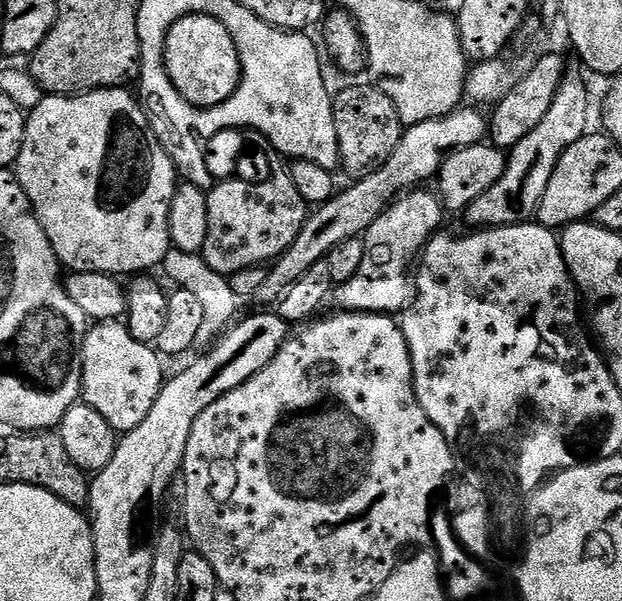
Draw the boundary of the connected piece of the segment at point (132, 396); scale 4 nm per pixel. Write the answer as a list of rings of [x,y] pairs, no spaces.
[[[96,322],[89,327],[80,357],[84,367],[83,403],[98,410],[117,434],[134,430],[134,426],[139,426],[146,414],[150,414],[154,398],[158,398],[164,385],[165,361],[160,353],[153,345],[135,340],[123,323]]]

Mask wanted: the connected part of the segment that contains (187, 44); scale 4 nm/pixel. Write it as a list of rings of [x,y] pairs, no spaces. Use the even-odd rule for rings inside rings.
[[[192,13],[179,19],[168,31],[164,62],[175,89],[196,108],[220,105],[240,84],[241,64],[236,43],[226,26],[213,16]]]

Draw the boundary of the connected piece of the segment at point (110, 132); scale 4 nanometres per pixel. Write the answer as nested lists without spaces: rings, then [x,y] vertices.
[[[99,88],[93,92],[82,92],[75,96],[45,95],[42,102],[38,102],[35,110],[27,113],[28,125],[24,131],[22,150],[18,154],[14,165],[16,180],[22,186],[28,201],[32,203],[32,212],[38,218],[42,230],[46,230],[46,238],[50,238],[50,246],[54,250],[57,260],[65,269],[72,272],[97,272],[117,278],[135,277],[137,274],[148,274],[163,265],[166,254],[172,251],[170,238],[170,208],[174,202],[174,194],[178,187],[178,173],[176,164],[166,154],[162,142],[154,134],[148,121],[148,113],[144,111],[139,99],[131,96],[128,88]]]

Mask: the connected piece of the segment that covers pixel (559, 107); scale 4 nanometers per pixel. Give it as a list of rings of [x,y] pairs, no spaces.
[[[565,71],[558,94],[554,96],[554,102],[550,102],[550,110],[546,110],[546,118],[542,118],[542,122],[538,122],[538,126],[534,126],[534,130],[530,130],[530,134],[526,134],[526,138],[522,138],[522,142],[518,142],[507,153],[508,161],[506,170],[502,170],[502,178],[498,178],[498,182],[494,186],[490,186],[490,190],[486,190],[486,194],[474,198],[474,202],[470,202],[470,206],[464,209],[462,216],[463,219],[468,219],[467,227],[479,230],[529,223],[540,211],[542,194],[546,194],[546,186],[550,186],[550,174],[554,174],[564,151],[570,146],[574,146],[574,142],[578,142],[583,136],[589,135],[588,115],[591,112],[592,96],[588,93],[587,82],[576,72]]]

